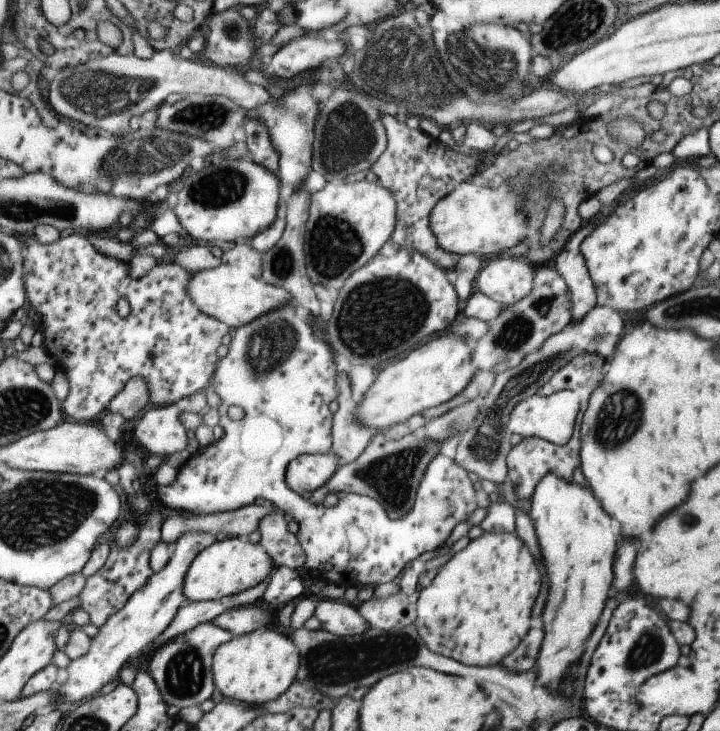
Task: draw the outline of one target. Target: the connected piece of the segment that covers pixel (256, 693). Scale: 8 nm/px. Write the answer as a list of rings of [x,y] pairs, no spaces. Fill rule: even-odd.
[[[264,627],[218,646],[212,665],[214,684],[230,701],[256,707],[280,698],[296,680],[299,664],[300,652],[293,638]]]

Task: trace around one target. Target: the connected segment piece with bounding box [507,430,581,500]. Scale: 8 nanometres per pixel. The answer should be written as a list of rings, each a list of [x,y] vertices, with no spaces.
[[[578,430],[572,432],[565,446],[558,446],[540,437],[523,437],[522,442],[510,449],[507,456],[508,478],[520,500],[531,499],[536,485],[546,474],[554,473],[568,482],[572,482],[574,471],[580,468],[580,436]]]

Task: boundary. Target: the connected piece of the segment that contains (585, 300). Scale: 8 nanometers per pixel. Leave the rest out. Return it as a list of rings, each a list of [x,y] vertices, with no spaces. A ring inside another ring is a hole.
[[[594,224],[580,227],[580,230],[567,240],[562,252],[556,254],[554,260],[554,266],[564,278],[571,294],[573,315],[571,322],[582,320],[588,314],[588,310],[592,310],[597,305],[597,294],[580,252],[582,240],[592,230],[594,230]]]

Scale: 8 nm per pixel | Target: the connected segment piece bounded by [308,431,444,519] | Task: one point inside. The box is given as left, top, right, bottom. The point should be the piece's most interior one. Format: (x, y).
(388, 470)

